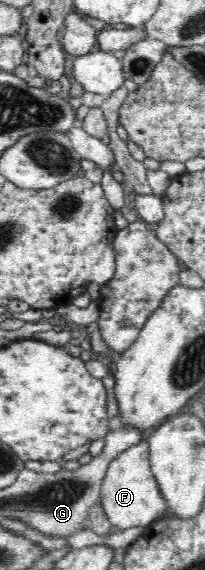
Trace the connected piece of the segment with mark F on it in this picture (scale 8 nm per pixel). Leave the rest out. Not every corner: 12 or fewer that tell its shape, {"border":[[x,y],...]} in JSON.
{"border":[[141,440],[107,463],[99,504],[118,531],[146,527],[163,499]]}

